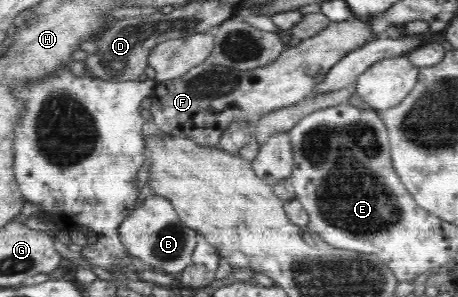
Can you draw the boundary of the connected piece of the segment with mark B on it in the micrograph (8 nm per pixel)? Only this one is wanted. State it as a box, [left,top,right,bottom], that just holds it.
[118,197,198,277]

